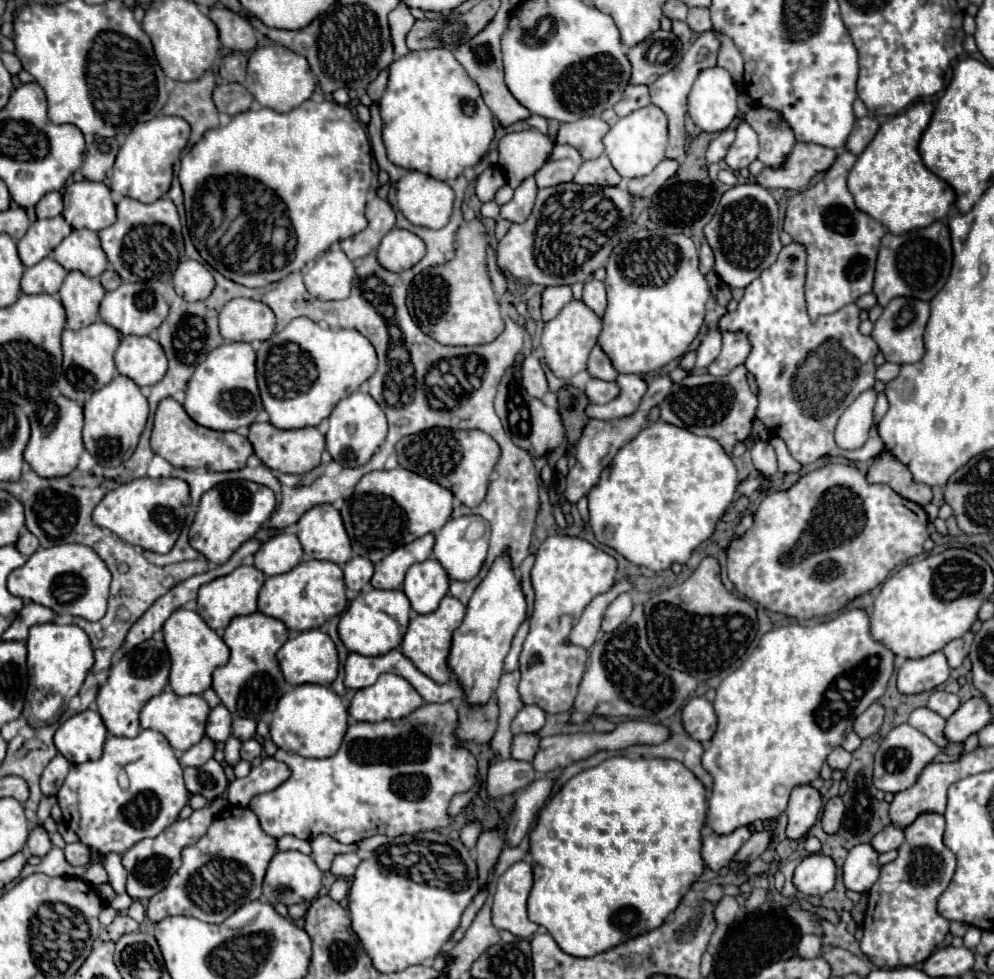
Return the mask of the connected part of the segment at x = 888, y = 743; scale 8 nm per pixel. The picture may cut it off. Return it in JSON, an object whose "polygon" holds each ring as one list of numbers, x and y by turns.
{"polygon":[[900,724,894,730,888,732,888,736,880,742,880,748,876,752,876,762,874,762,874,784,882,792,902,792,908,790,912,784,916,784,920,772,942,752,928,736,918,732,916,728,908,724]]}

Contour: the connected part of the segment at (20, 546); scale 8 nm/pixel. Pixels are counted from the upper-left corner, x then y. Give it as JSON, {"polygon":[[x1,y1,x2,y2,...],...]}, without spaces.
{"polygon":[[22,528,22,530,20,530,20,538,18,538,18,542,16,542,14,546,16,546,16,550,18,550,22,556,30,556,40,544,38,544,36,536,32,536,32,532,28,532,26,528]]}

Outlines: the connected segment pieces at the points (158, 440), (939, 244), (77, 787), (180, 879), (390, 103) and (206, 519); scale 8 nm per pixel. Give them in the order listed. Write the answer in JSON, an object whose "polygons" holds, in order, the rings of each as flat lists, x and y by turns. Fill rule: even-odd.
{"polygons":[[[164,398,158,404,150,446,158,456,162,456,176,468,204,468,212,472,240,470,246,466,246,460,252,454,252,444,248,442,248,438,240,436,238,432,216,432,196,424,186,414,182,404,172,398]],[[934,222,926,228,896,236,886,234,882,238,882,246,876,262,876,278,874,278,874,294,878,296,878,304,886,306,896,296,908,296,918,300,932,300,946,284,952,266,952,246,950,246,950,230,944,222]],[[142,730,136,738,108,736,104,742,102,758,96,762,74,764,56,798,58,806,62,808,66,826,74,830,82,844,100,854,122,854,136,842,162,834,178,818,178,812,186,806,188,792,182,780,182,766,178,764,178,758,168,740,156,730],[118,780,128,780,128,786,122,788]],[[228,806,214,818,208,832,196,844,182,850,182,866,168,882,168,888,152,896,146,916,152,922,168,916,192,916,202,922,220,924,232,912,262,896,262,878,274,854,276,838,264,834,250,808]],[[446,48,408,52,390,64,390,78,382,100,378,102,382,114,382,140,388,160,400,168,424,172,436,180,448,182,458,178,464,168,474,166,488,152,494,140,494,116,484,104,474,80,468,78,452,52]],[[248,480,216,484,200,500,198,512,188,532,190,546,204,554,212,564,224,564,244,542,248,542,258,532,258,528,270,518,274,508,274,492,262,484]]]}

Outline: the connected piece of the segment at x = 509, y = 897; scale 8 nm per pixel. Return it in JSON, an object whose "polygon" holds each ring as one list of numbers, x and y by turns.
{"polygon":[[528,860,512,864,498,880,492,904,492,924,518,938,532,936,538,926,526,916,526,900,532,888,532,866]]}

